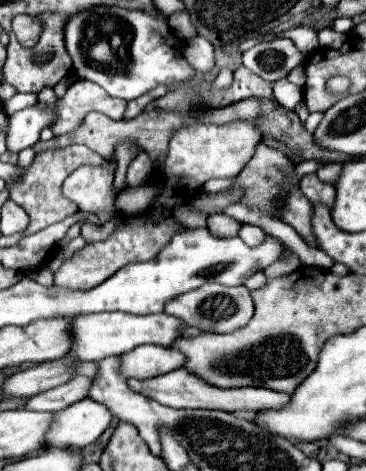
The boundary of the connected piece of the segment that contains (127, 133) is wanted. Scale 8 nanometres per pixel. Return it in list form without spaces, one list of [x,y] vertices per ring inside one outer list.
[[[89,112],[83,120],[83,124],[79,126],[79,130],[71,132],[71,134],[65,134],[65,136],[55,136],[51,138],[49,142],[37,142],[33,146],[35,152],[45,152],[45,150],[55,150],[55,148],[65,148],[65,146],[71,146],[71,144],[85,144],[89,146],[93,152],[97,152],[99,156],[113,156],[115,152],[115,144],[117,142],[123,142],[123,140],[133,140],[137,146],[141,146],[149,156],[151,156],[151,162],[153,162],[153,168],[161,170],[161,164],[165,162],[167,158],[167,144],[169,144],[169,138],[171,138],[171,132],[183,124],[191,124],[195,120],[183,120],[183,116],[175,116],[173,112],[141,112],[137,118],[131,118],[131,120],[113,120],[101,112]]]

